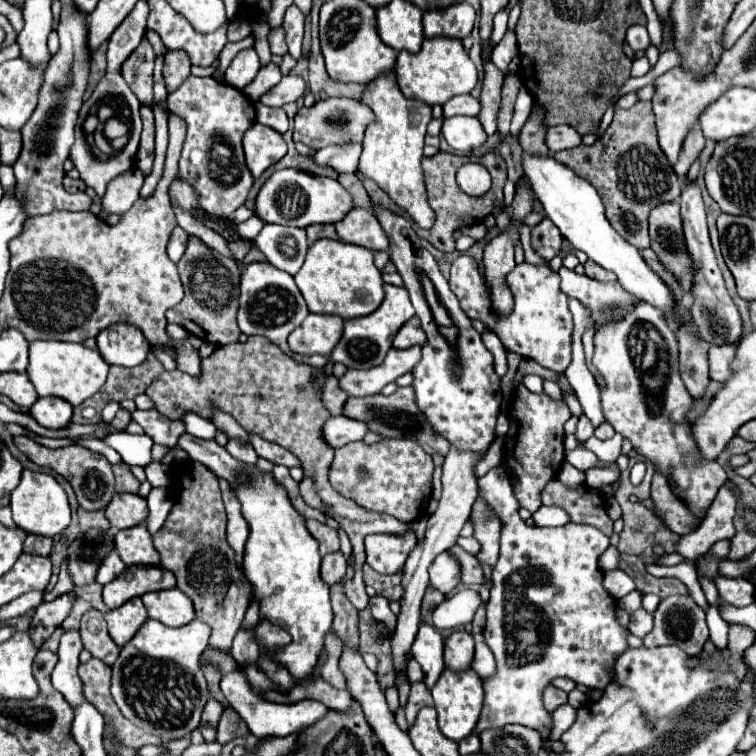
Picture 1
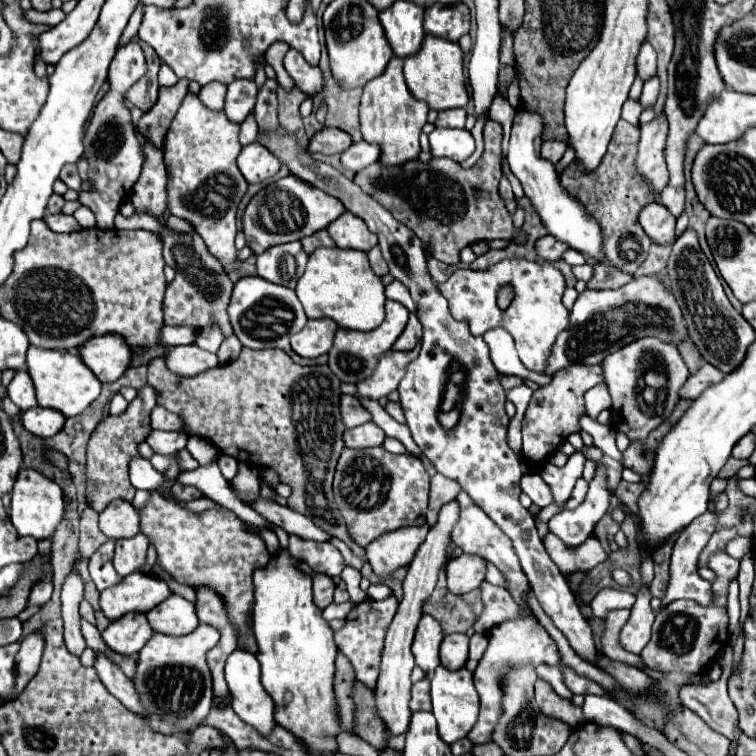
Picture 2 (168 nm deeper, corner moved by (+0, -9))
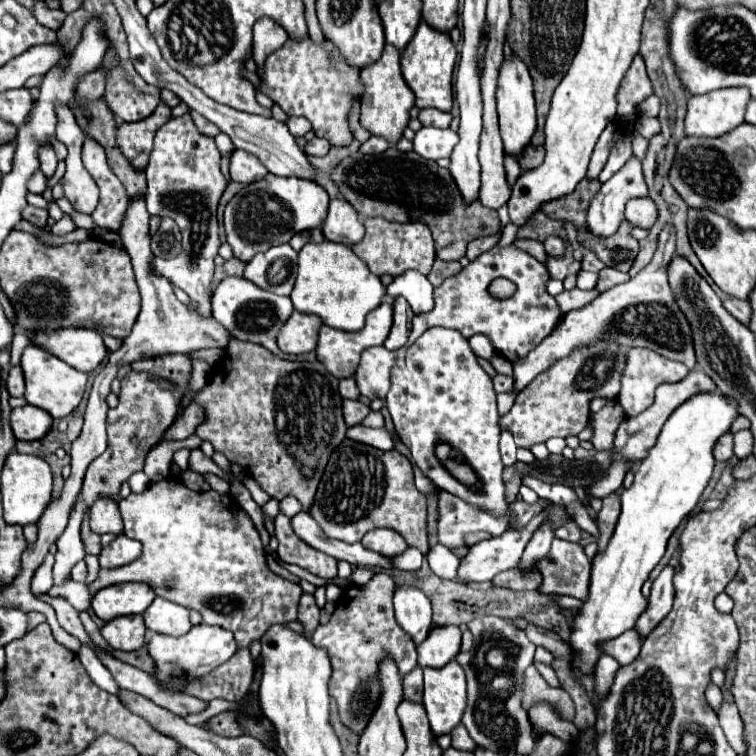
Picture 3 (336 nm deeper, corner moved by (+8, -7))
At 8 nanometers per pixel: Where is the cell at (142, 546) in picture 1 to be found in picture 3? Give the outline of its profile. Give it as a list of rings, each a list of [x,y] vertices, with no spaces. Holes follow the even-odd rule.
[[[121,534],[101,550],[99,564],[101,568],[119,568],[123,564],[133,562],[139,554],[141,554],[141,542]]]

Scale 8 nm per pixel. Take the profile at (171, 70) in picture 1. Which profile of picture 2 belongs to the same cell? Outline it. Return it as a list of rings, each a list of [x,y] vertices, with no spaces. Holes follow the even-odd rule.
[[[183,78],[173,88],[161,88],[157,104],[149,112],[145,112],[141,116],[141,120],[137,122],[139,134],[143,134],[159,150],[163,148],[167,128],[169,128],[171,120],[175,118],[181,102],[187,94],[187,84],[189,84],[189,80]]]

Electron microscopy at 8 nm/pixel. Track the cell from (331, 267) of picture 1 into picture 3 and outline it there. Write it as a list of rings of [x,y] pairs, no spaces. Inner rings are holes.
[[[325,240],[323,244],[307,244],[301,248],[301,252],[299,252],[299,274],[297,274],[293,292],[291,292],[291,300],[293,300],[295,310],[299,310],[303,314],[315,314],[331,328],[347,330],[347,332],[359,332],[365,326],[367,314],[381,304],[383,284],[381,284],[379,276],[369,272],[369,268],[355,256],[355,252],[349,246]]]

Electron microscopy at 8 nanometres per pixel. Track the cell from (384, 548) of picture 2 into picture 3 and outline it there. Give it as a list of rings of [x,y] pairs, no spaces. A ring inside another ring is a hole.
[[[375,528],[375,530],[369,530],[361,544],[365,548],[371,548],[373,552],[381,554],[381,556],[387,556],[387,558],[393,558],[393,556],[399,556],[403,554],[409,546],[405,542],[405,538],[395,532],[395,530],[387,530],[387,528]]]

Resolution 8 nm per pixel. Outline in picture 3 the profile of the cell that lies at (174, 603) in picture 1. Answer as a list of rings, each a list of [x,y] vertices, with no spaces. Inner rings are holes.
[[[155,598],[153,604],[143,612],[143,618],[145,618],[145,626],[151,632],[159,632],[159,634],[183,636],[191,628],[189,610],[181,608],[171,600]]]

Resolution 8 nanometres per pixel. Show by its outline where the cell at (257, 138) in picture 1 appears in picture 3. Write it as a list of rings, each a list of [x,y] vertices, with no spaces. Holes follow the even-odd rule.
[[[235,150],[231,156],[231,180],[235,182],[257,182],[261,178],[267,176],[267,168],[263,168],[263,164],[259,164],[259,160],[255,160],[255,156],[251,156],[249,152],[243,150]]]

